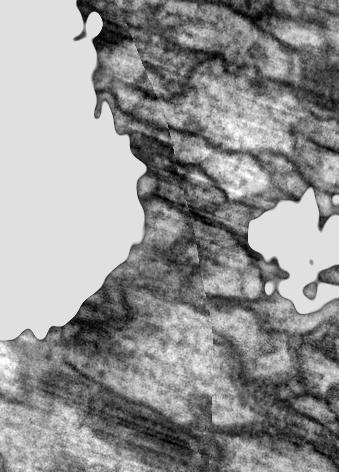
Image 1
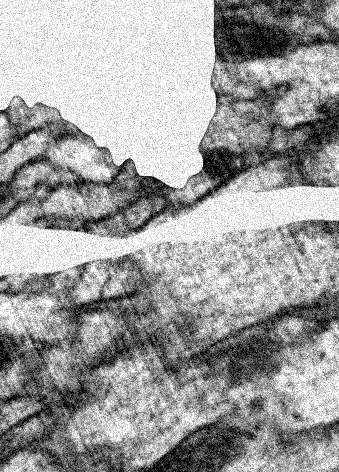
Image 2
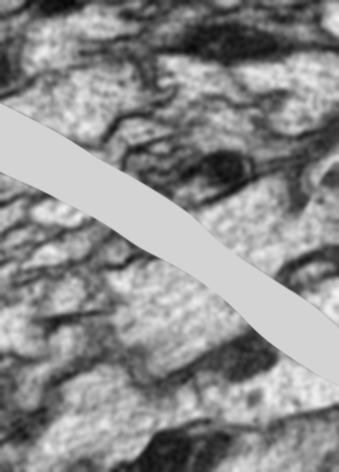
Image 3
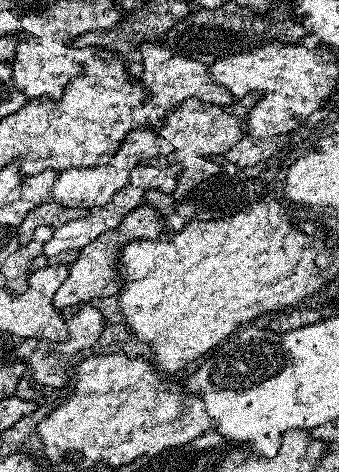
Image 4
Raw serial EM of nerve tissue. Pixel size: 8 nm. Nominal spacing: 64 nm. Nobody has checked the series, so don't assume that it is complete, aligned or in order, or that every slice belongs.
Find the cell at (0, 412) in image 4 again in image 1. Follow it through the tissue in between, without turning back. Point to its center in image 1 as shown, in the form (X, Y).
(311, 406)

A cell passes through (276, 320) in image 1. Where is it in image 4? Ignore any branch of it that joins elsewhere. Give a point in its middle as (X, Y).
(31, 315)

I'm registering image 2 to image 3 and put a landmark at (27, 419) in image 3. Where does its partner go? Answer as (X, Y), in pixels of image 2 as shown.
(53, 398)

